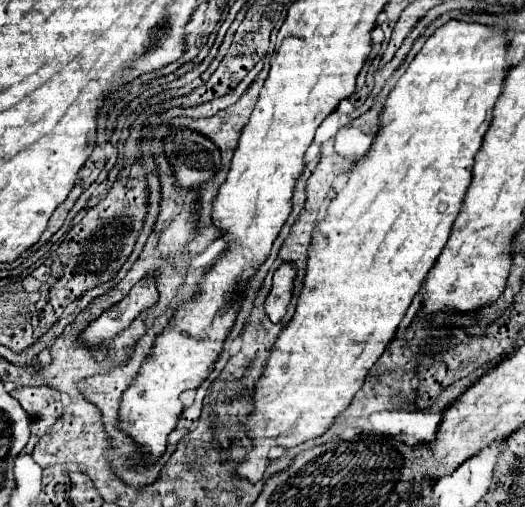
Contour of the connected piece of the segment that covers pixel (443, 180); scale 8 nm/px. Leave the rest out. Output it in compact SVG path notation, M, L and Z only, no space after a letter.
M448 21L444 27L440 27L422 47L422 51L414 57L414 61L408 65L406 73L396 81L396 85L392 87L382 111L380 111L380 119L378 119L378 137L372 143L370 153L366 155L364 163L358 165L358 169L350 175L350 179L346 181L346 185L336 191L336 195L332 197L326 215L316 223L314 231L312 231L312 241L308 247L308 263L306 263L306 275L302 281L302 291L300 297L296 301L296 311L294 317L290 319L288 325L284 325L282 333L278 335L278 339L274 341L274 345L270 347L270 355L264 367L264 373L260 375L260 379L254 385L254 411L242 421L246 427L246 435L252 439L252 451L244 457L244 461L236 467L236 475L240 479L246 479L250 483L258 483L270 463L270 455L268 451L272 447L296 447L308 439L316 439L320 435L324 435L330 425L334 423L334 419L352 403L356 391L362 387L368 371L372 369L372 365L378 361L378 357L384 353L384 349L388 347L388 343L392 341L398 323L402 321L402 317L406 315L414 295L420 291L422 281L426 279L428 271L432 269L432 265L436 263L438 255L442 253L448 237L450 237L450 229L452 223L460 211L460 205L464 201L464 195L468 191L468 185L472 181L472 159L476 155L476 151L480 149L480 139L484 137L484 131L488 129L488 123L492 121L492 107L504 87L504 79L506 79L506 55L508 55L508 43L506 43L506 33L500 29L492 29L480 23L470 23L470 21Z

